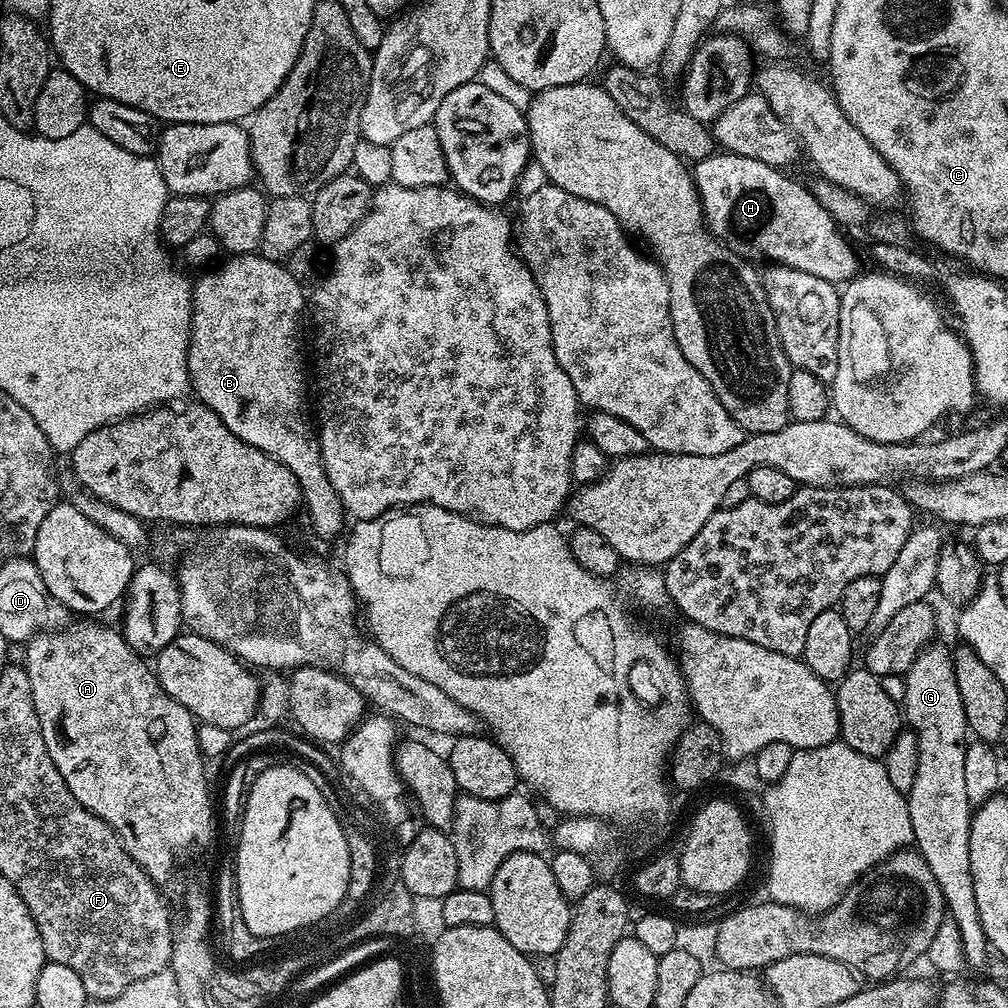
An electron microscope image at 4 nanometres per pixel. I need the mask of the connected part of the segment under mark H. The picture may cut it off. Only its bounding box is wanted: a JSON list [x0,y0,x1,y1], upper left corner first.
[692,150,858,286]

